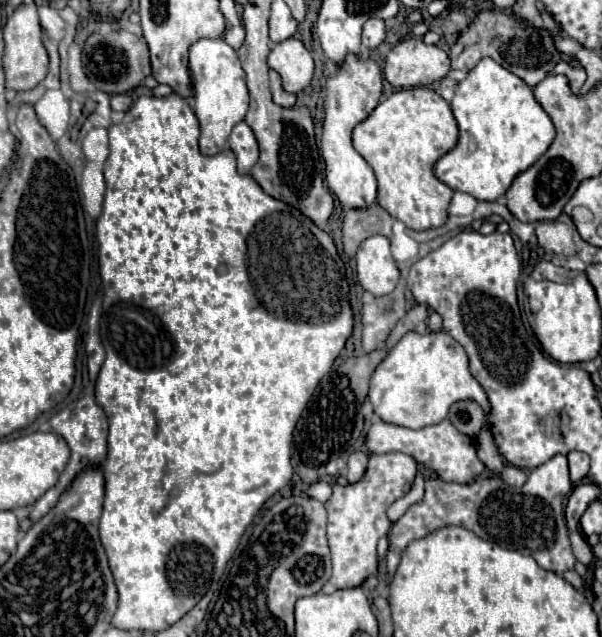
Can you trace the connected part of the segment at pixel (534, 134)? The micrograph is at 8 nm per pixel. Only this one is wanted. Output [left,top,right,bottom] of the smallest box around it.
[435,57,555,201]

